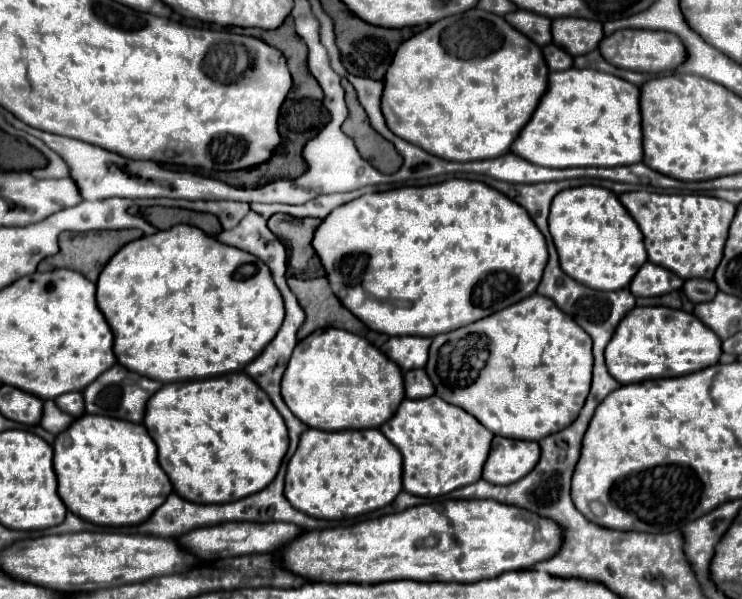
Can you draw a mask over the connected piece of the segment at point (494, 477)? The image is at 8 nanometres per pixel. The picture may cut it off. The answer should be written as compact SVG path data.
M494 436L482 478L492 484L512 484L526 476L540 460L538 442Z

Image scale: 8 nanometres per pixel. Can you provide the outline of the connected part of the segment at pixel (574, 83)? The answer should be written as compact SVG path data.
M590 68L550 72L548 90L512 144L512 152L548 168L638 164L644 156L640 88L618 76Z

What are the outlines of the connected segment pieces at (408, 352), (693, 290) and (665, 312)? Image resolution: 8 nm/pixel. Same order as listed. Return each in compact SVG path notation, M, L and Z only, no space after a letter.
M392 336L386 346L382 346L382 352L390 356L400 368L402 366L420 366L424 368L428 360L428 348L432 338L424 336Z
M692 278L692 280L686 280L684 282L684 294L688 296L690 302L694 304L700 304L700 302L710 302L718 288L714 284L714 280L704 280L704 278Z
M666 306L632 308L618 324L606 346L608 372L620 384L634 384L652 378L672 378L714 366L722 354L722 342L694 314Z

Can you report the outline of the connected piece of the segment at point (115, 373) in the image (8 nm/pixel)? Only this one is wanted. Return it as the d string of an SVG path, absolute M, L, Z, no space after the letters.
M114 364L110 370L106 370L102 376L98 376L98 380L94 380L84 390L86 412L114 416L114 418L122 418L122 420L130 420L130 422L142 422L142 412L146 408L146 402L160 386L162 384L158 380L146 378L138 372L132 372L132 370L124 368L122 364Z

